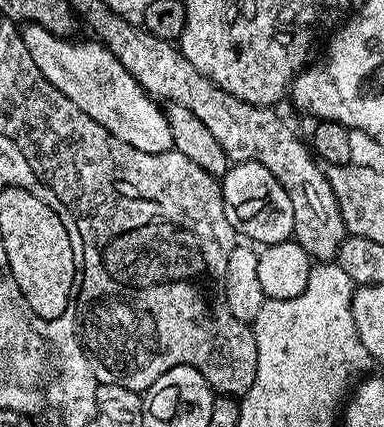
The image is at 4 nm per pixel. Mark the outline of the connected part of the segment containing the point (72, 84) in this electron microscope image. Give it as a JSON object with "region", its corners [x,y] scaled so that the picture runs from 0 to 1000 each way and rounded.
{"region":[[[68,56],[52,82],[60,101],[70,101],[70,119],[81,119],[81,138],[91,138],[91,157],[112,166],[117,187],[174,222],[206,260],[237,269],[258,297],[279,297],[299,326],[320,326],[320,335],[385,358],[432,358],[451,347],[432,258],[391,230],[367,197],[326,164],[320,148],[310,148],[310,138],[299,138],[260,96],[148,87],[86,56]]]}

